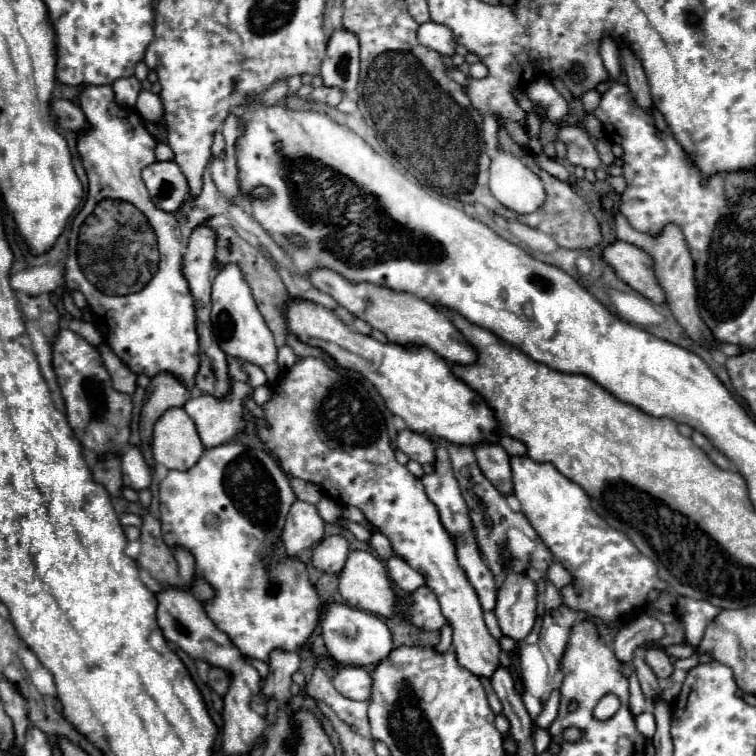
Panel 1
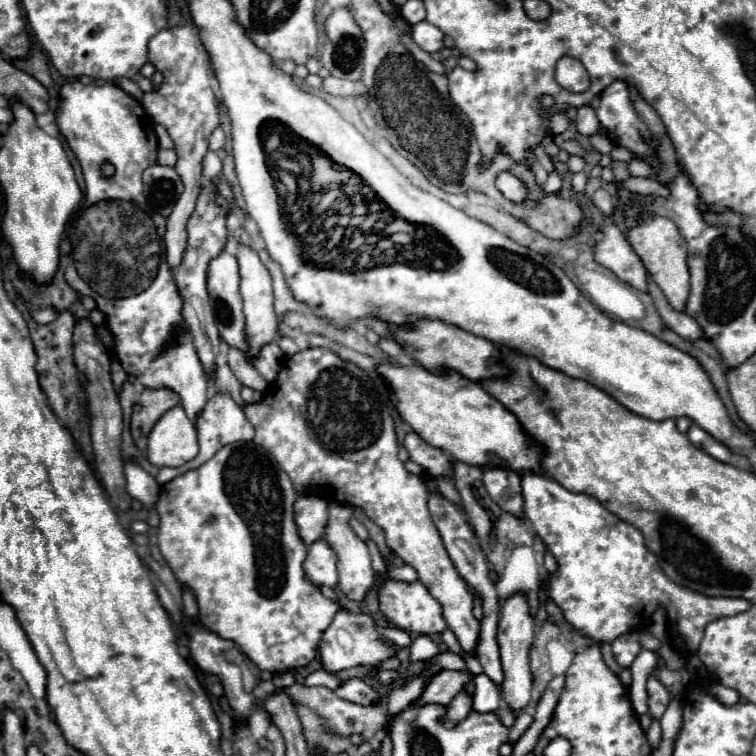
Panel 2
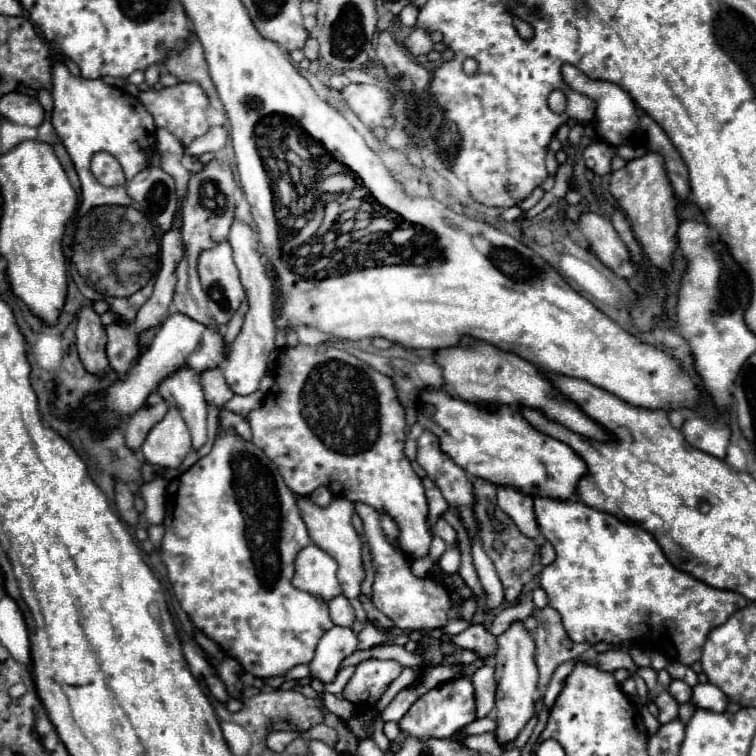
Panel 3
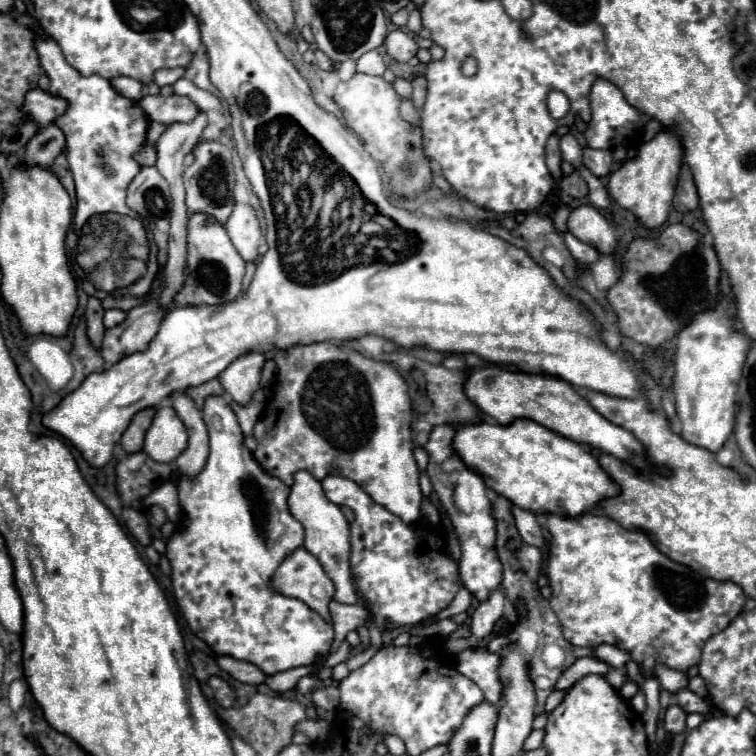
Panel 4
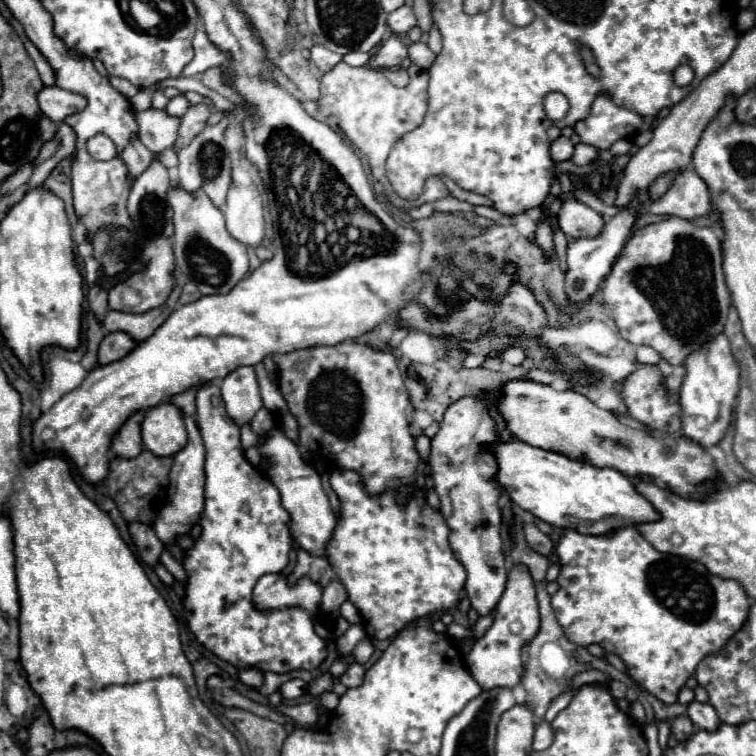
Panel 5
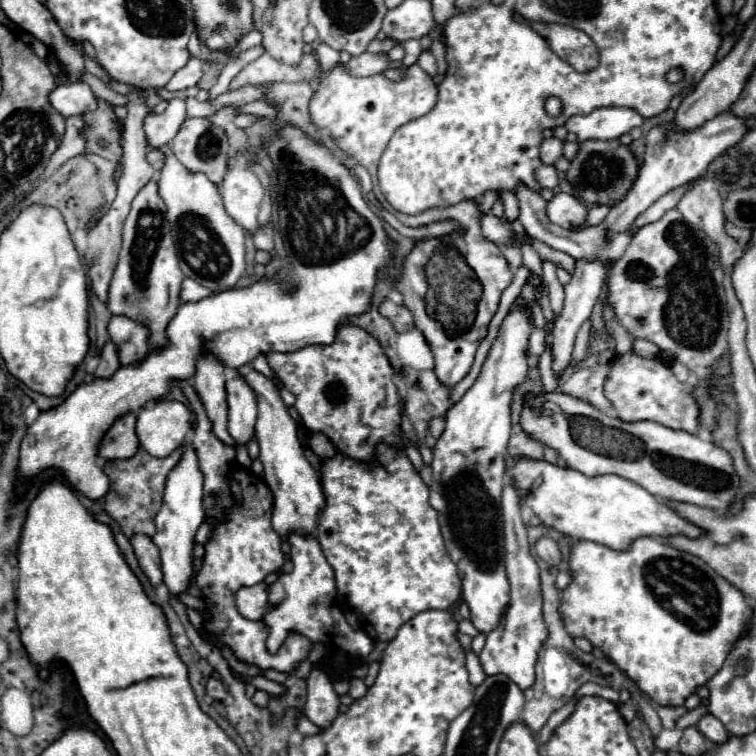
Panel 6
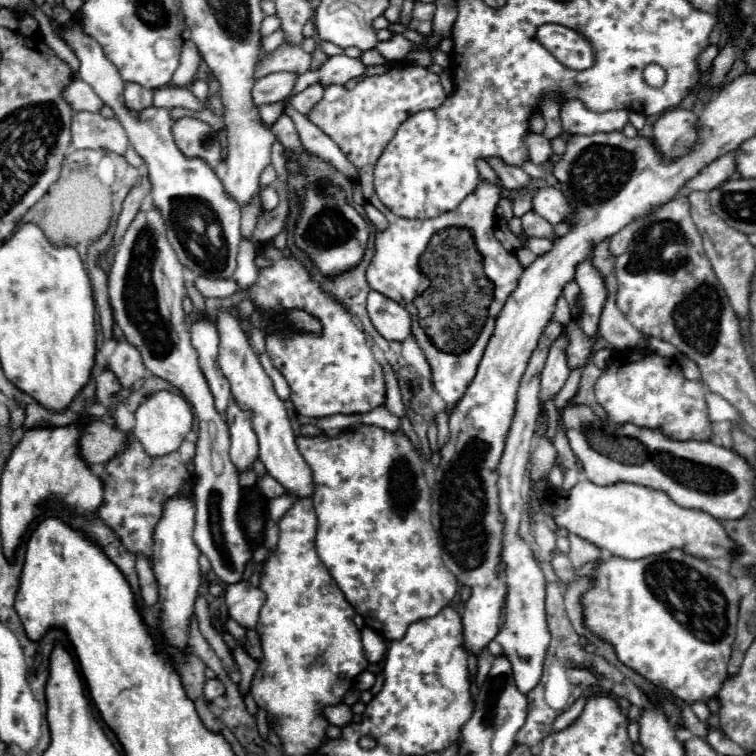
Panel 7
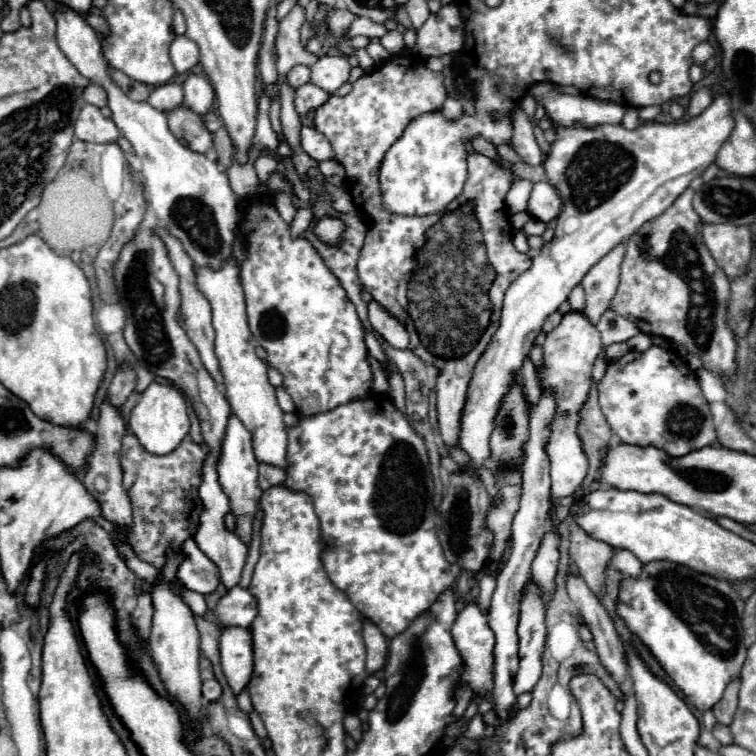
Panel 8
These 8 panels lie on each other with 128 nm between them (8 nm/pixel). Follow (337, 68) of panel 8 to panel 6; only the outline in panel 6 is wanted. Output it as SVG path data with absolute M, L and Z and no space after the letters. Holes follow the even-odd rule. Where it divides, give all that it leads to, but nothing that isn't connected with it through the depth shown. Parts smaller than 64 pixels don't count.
M364 52L360 56L354 56L344 66L354 76L374 76L374 74L382 74L390 66L390 58L388 58L386 52L380 52L380 54L368 54L368 52ZM258 100L258 102L252 102L252 104L244 104L244 106L238 106L236 108L240 114L256 114L256 116L268 116L268 118L276 118L276 108L272 108L268 102L262 102L262 100Z

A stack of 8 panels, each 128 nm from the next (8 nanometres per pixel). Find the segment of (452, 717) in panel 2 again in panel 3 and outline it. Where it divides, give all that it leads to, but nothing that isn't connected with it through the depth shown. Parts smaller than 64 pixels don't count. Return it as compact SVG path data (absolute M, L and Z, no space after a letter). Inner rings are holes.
M456 678L444 682L438 688L432 688L428 694L420 697L418 702L410 706L406 716L400 720L400 730L416 736L416 738L446 738L456 734L460 728L468 726L476 720L476 704L474 704L474 686L470 680Z

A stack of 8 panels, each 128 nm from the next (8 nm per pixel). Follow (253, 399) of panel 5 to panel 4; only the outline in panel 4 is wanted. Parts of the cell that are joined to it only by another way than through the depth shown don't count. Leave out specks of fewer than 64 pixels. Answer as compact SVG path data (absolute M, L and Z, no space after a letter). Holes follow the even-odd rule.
M246 352L236 358L220 376L220 384L224 392L238 404L248 404L254 390L260 386L264 352Z

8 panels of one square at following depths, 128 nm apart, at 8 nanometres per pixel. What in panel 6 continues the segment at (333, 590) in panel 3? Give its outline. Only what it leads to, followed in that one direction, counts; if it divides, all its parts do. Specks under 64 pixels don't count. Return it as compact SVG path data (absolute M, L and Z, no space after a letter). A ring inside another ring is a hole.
M260 582L256 586L240 588L236 594L236 606L244 618L262 620L264 614L272 608L272 604L268 602L268 584Z

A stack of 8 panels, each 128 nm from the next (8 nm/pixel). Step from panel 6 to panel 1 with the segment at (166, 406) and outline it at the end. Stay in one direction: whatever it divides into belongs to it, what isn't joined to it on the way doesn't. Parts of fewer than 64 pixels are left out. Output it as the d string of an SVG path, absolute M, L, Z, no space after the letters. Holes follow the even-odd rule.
M170 408L154 426L154 460L168 470L190 470L204 454L194 420L184 408Z

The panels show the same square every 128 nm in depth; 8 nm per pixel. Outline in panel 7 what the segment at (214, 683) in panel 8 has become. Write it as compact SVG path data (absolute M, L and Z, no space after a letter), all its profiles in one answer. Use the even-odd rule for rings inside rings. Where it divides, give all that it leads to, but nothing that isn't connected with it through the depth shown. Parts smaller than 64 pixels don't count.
M218 678L206 682L206 686L204 686L204 696L206 696L206 700L214 700L214 698L218 698L218 696L222 696L222 694L224 694L224 686L222 686L222 682L220 682Z

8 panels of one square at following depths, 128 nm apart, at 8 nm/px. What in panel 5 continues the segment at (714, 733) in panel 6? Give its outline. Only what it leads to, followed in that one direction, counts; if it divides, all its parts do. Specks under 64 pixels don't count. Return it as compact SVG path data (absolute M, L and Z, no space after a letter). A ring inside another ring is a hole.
M694 700L686 706L686 714L694 722L694 726L700 730L716 730L720 724L720 718L712 708L712 704L702 704Z

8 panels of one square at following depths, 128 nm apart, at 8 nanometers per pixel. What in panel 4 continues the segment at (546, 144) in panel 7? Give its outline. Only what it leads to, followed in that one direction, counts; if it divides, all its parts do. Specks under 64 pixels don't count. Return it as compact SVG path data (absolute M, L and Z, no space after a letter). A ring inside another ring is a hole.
M566 134L560 138L560 150L562 150L562 158L566 162L570 162L576 170L582 168L582 146L578 144L578 140L572 134Z

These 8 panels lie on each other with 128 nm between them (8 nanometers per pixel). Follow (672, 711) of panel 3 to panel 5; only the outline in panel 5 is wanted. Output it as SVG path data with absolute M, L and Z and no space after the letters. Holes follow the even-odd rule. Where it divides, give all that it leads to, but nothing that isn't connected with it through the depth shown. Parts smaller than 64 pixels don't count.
M676 716L676 718L672 720L672 734L674 734L678 740L686 740L692 732L694 732L694 724L690 722L688 716Z

